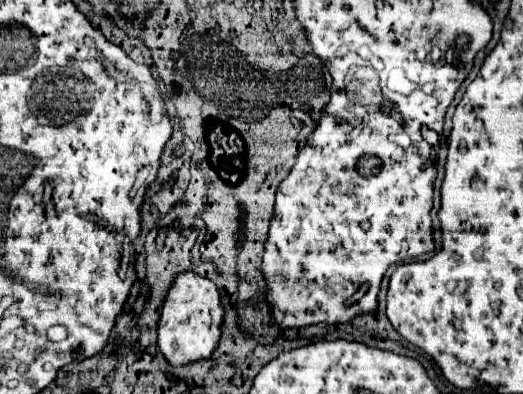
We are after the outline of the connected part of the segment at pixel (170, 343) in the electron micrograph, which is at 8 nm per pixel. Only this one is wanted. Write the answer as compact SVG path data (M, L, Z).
M194 272L178 274L164 300L162 316L158 322L160 352L172 366L186 366L198 360L208 360L218 346L222 322L224 306L220 302L220 292L216 284Z

